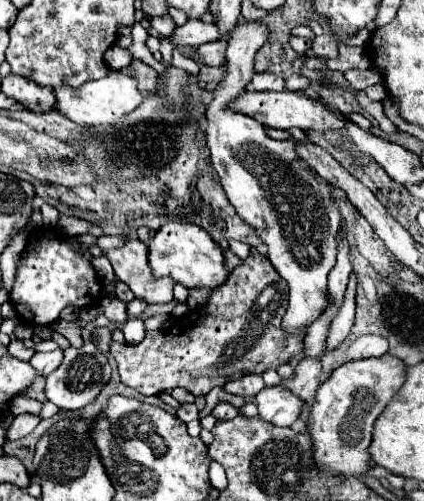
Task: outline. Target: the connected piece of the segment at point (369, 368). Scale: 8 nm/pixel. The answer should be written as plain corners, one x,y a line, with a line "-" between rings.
389,353
375,359
347,361
317,389
317,401
311,407
309,435
313,439
313,457
317,467
327,473
363,475
369,469
369,443
373,423
405,383
405,363

